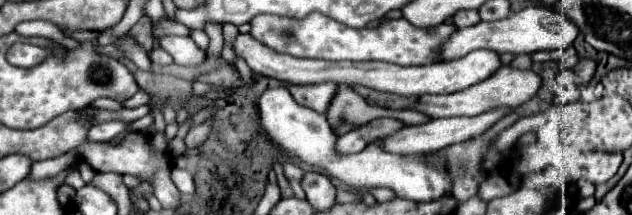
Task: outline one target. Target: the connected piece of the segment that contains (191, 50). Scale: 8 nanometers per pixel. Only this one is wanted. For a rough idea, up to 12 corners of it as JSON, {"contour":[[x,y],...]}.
{"contour":[[188,36],[158,44],[178,66],[202,66],[208,58]]}

